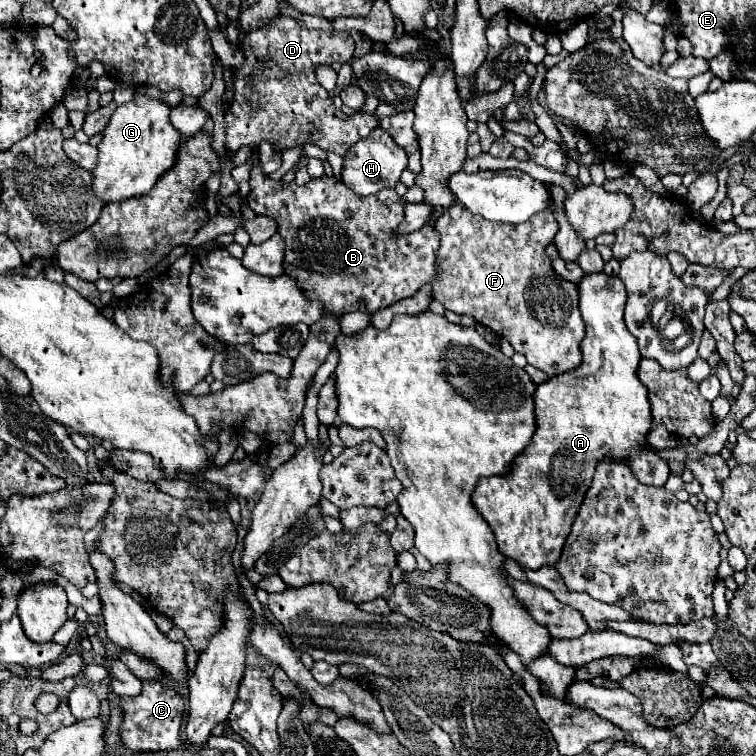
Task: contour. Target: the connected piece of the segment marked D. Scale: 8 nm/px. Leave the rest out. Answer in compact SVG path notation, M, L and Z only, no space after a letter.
M278 16L270 24L262 26L260 30L248 32L240 42L240 50L246 54L246 62L236 68L234 80L234 98L230 102L230 110L226 112L226 148L236 152L240 146L254 146L260 144L262 138L276 142L280 150L294 148L298 144L316 144L326 152L334 152L344 156L352 144L366 138L380 120L374 114L360 114L346 116L332 104L328 92L316 82L314 68L318 64L332 64L332 62L346 62L354 56L354 40L348 32L324 32L324 30L306 30L296 20L288 16Z

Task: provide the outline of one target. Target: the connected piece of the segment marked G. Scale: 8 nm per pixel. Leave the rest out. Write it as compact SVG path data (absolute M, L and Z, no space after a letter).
M136 96L132 102L118 106L98 144L98 164L92 172L94 194L104 202L120 202L150 192L158 176L174 166L180 142L182 134L172 128L170 106L164 100Z

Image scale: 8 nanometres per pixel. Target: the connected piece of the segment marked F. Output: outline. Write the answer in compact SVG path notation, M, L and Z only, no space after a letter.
M452 204L440 218L438 222L434 224L434 228L438 230L442 242L440 242L440 248L436 252L436 266L440 268L440 276L432 282L432 288L434 288L434 298L438 302L444 304L446 310L450 312L456 312L456 314L468 314L472 316L478 324L482 326L488 326L490 330L494 330L498 336L506 338L512 348L520 354L526 356L528 364L544 370L550 378L562 374L562 372L568 372L568 370L574 370L578 368L578 364L582 362L582 350L580 350L580 342L582 338L586 336L586 328L584 328L584 322L582 322L582 316L580 316L580 310L578 310L578 290L576 290L576 284L568 282L568 280L562 280L560 276L554 274L552 266L550 266L550 258L544 254L544 248L550 244L550 240L556 236L558 232L558 224L554 220L554 214L552 212L542 212L538 216L532 216L526 224L490 224L486 220L482 220L480 216L474 216L472 212L466 212L466 208L462 208L462 204Z

